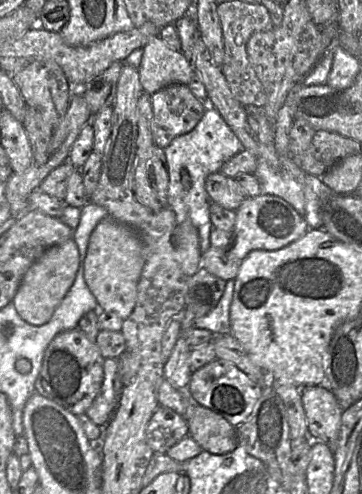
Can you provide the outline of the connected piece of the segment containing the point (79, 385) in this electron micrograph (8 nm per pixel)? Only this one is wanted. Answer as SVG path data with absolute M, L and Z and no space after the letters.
M78 327L57 334L45 350L41 371L35 382L35 391L58 403L72 414L85 414L100 391L103 362L98 345Z

